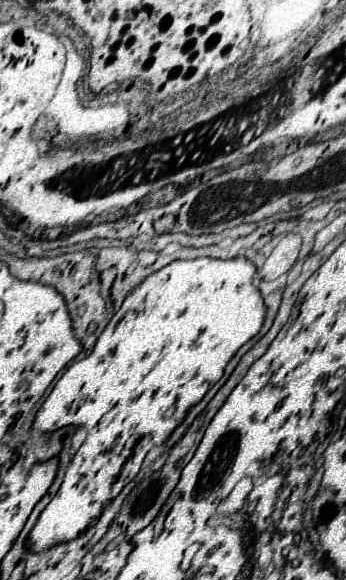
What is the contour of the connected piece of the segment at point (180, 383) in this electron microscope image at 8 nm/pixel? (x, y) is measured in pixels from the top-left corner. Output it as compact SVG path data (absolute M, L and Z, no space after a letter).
M198 257L168 263L136 285L98 337L92 353L68 367L68 371L58 379L52 393L38 409L32 429L52 433L60 427L74 425L86 427L88 437L70 459L58 493L40 513L26 539L26 547L32 553L72 541L96 525L104 505L116 499L136 477L146 453L168 441L170 433L184 421L188 409L200 403L202 397L220 381L224 367L236 351L258 335L264 323L266 305L260 289L252 283L254 273L256 267L248 259Z

